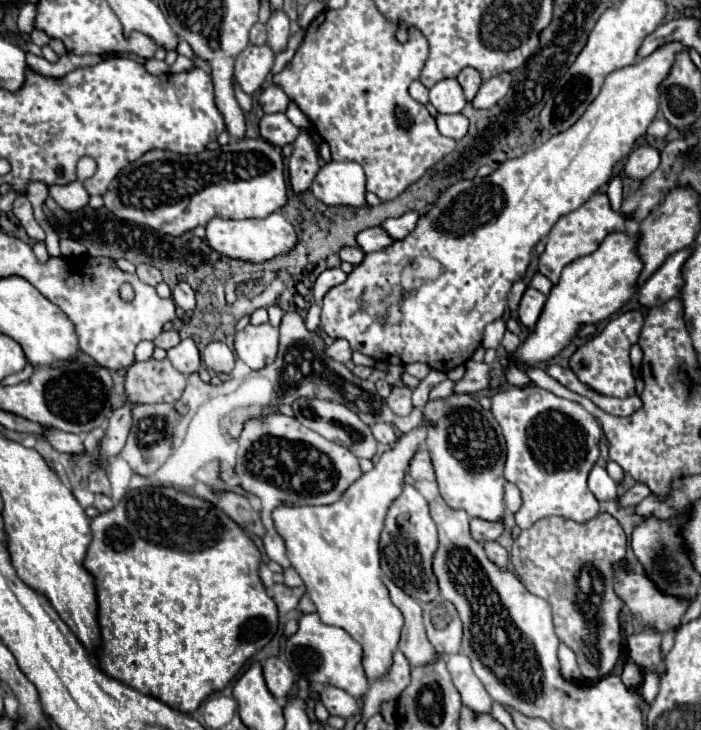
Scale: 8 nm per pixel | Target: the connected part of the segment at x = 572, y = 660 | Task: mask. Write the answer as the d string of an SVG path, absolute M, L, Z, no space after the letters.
M560 644L560 648L558 648L558 660L560 660L560 674L564 676L564 680L574 682L574 680L580 678L576 656L574 656L574 652L566 644Z

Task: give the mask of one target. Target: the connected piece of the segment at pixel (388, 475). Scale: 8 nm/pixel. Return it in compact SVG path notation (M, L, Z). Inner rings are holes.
M424 424L408 434L404 434L396 444L384 452L378 460L378 464L362 474L346 492L344 496L328 506L278 506L272 512L276 530L280 536L286 540L286 550L292 566L304 580L306 592L310 600L316 606L316 612L320 620L328 626L338 626L344 628L356 642L360 642L364 654L362 654L362 666L366 672L368 680L380 680L384 672L388 672L388 664L392 664L392 652L396 652L396 644L400 642L400 630L404 624L404 618L400 616L400 610L390 602L388 588L382 582L382 572L380 572L380 532L384 526L384 516L394 498L400 496L402 484L404 484L404 474L408 468L410 458L414 452L422 446L426 438L426 428Z

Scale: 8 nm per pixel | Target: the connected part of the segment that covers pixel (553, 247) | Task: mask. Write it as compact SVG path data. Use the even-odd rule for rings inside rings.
M604 192L594 194L582 208L578 208L578 210L566 214L566 216L562 216L554 224L554 228L550 230L548 240L546 240L546 250L540 256L538 272L544 274L552 284L558 284L558 278L560 278L560 272L564 270L564 266L568 266L570 262L574 262L580 256L592 254L602 244L602 240L608 234L612 234L612 232L626 232L626 222L628 220L630 218L624 216L622 212L612 210L608 194L604 194Z

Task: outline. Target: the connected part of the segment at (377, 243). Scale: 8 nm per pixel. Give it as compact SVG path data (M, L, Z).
M376 226L376 228L366 228L366 230L362 230L362 232L356 236L356 242L358 242L358 246L360 246L364 252L376 252L376 250L388 248L388 244L392 244L394 240L388 236L388 232L384 232L382 226Z

